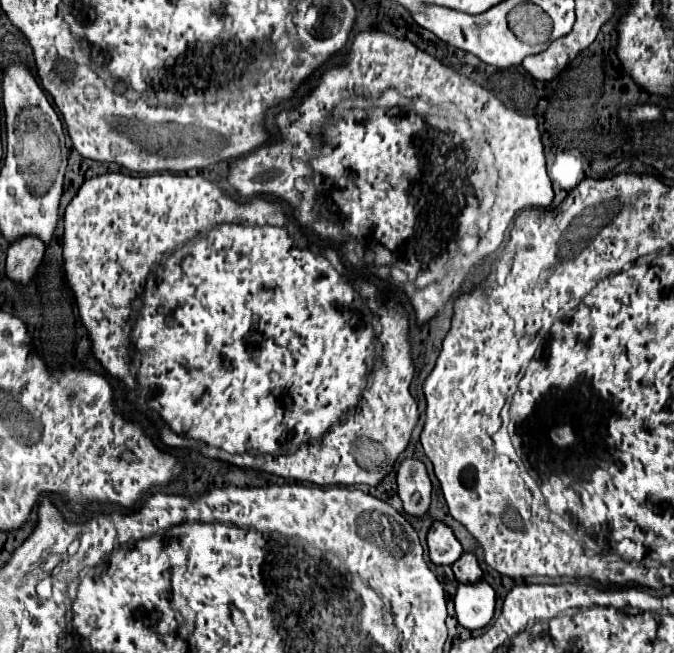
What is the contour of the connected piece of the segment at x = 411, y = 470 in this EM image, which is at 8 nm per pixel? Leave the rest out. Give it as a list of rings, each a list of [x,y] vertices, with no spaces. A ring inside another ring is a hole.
[[[403,459],[397,467],[397,485],[405,511],[421,517],[431,503],[431,481],[425,465],[419,459]]]

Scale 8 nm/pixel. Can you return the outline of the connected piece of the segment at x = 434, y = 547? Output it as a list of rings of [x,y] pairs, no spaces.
[[[433,521],[427,533],[429,557],[435,565],[453,565],[453,561],[463,553],[461,543],[453,531],[443,521]]]

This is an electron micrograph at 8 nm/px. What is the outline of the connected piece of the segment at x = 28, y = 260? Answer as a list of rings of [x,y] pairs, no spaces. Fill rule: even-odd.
[[[21,237],[11,243],[7,251],[7,275],[17,283],[29,283],[43,259],[45,245],[33,237]]]

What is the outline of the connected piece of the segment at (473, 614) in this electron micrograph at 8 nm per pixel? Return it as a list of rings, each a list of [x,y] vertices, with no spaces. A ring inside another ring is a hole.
[[[479,579],[477,583],[461,583],[453,601],[457,621],[471,631],[485,627],[495,611],[495,591],[485,579]]]

